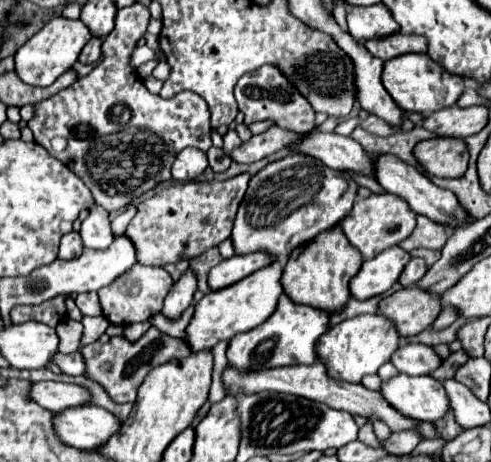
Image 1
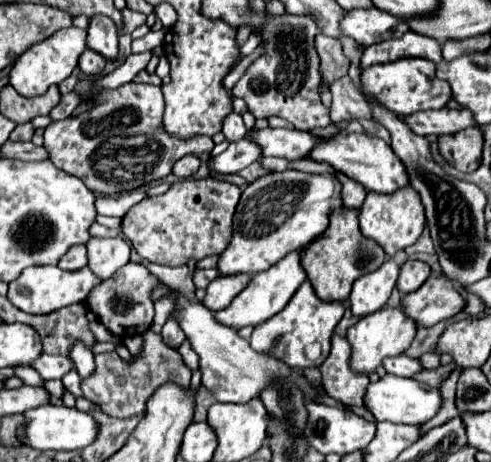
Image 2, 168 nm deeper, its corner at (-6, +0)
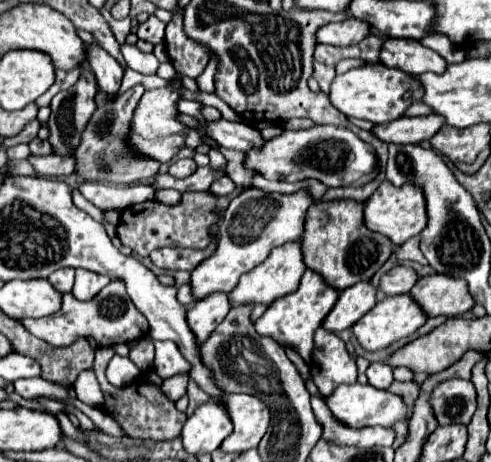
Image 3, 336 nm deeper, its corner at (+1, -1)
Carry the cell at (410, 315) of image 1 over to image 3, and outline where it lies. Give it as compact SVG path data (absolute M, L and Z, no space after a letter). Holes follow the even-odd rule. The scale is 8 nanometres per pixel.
M440 273L420 277L418 283L412 287L410 295L428 317L456 317L474 307L472 295L468 293L464 281Z

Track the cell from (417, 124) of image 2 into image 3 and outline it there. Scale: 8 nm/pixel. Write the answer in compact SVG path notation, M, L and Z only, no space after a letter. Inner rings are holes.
M438 113L426 117L400 117L384 125L376 125L372 133L386 143L420 143L430 139L444 125L444 117Z

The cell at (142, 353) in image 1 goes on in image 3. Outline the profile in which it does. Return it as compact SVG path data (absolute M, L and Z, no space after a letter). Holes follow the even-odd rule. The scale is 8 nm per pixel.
M98 347L96 349L96 359L94 359L94 371L96 377L100 381L102 393L104 393L104 405L102 411L108 413L126 435L130 437L142 437L142 439L174 439L180 435L180 429L186 421L186 413L176 409L176 403L172 399L166 397L166 393L162 391L160 385L150 383L146 377L124 385L124 387L116 387L106 379L106 365L108 361L114 357L112 347Z

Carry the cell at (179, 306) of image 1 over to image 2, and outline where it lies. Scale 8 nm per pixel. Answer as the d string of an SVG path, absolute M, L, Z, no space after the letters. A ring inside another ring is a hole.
M167 320L163 330L161 330L161 336L163 336L163 342L169 346L169 348L179 348L179 344L183 344L185 336L179 328L179 324L175 320Z

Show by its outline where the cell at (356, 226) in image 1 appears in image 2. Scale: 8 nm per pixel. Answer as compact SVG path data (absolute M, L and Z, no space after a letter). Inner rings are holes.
M411 186L399 188L399 192L391 192L391 194L367 192L365 204L359 214L359 222L361 222L361 232L367 238L379 242L387 252L387 256L393 256L397 250L415 244L425 228L425 210L421 204L421 196Z

